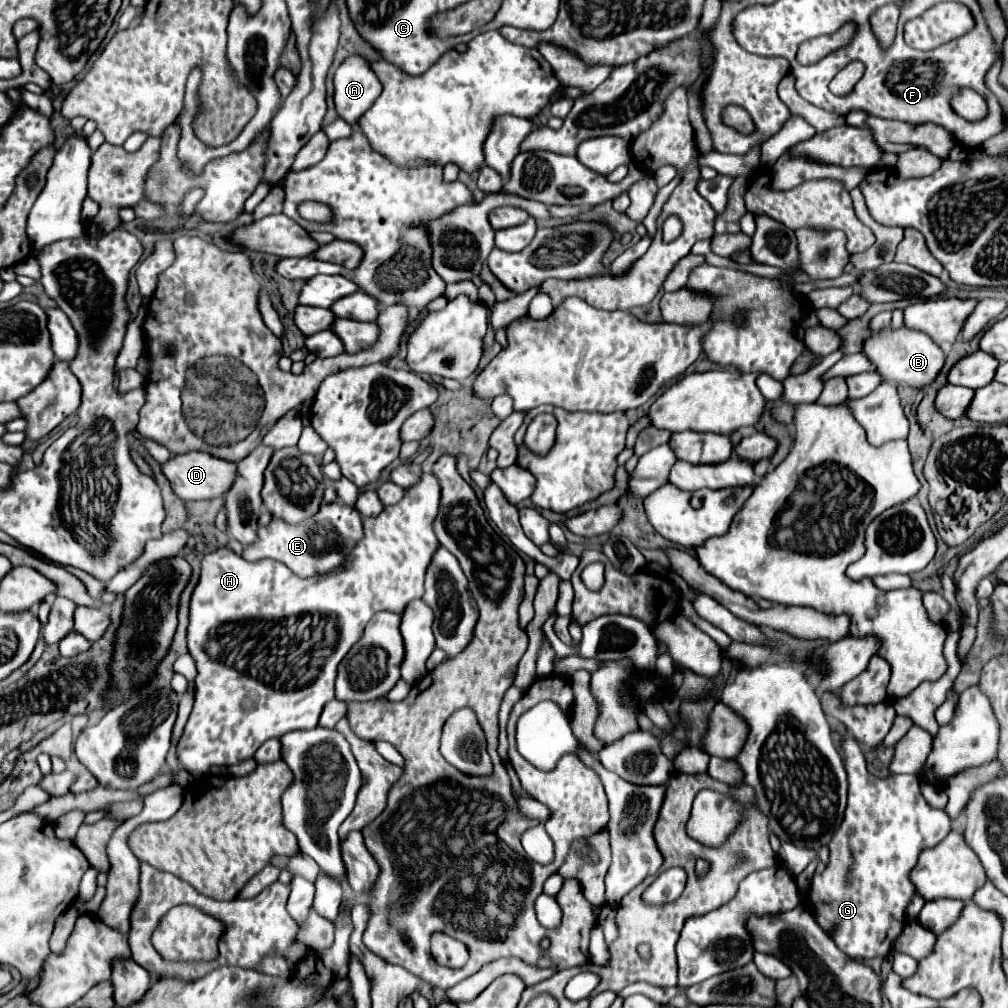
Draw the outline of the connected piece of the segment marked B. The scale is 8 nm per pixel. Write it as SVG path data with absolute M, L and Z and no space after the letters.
M904 327L896 329L896 331L886 329L884 333L868 337L864 341L864 353L876 365L876 371L886 381L896 381L900 385L908 385L914 389L922 389L922 387L928 387L930 383L934 383L946 361L944 351L928 335L924 335L920 331L910 331Z

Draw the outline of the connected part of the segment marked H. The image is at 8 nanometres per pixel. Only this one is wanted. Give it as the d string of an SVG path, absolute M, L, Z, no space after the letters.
M424 473L422 481L410 489L406 489L406 495L400 503L386 507L378 517L364 517L364 537L360 541L358 547L354 547L354 551L350 551L348 559L344 559L344 563L320 577L310 577L310 579L298 579L286 565L274 561L274 559L262 559L256 563L248 563L246 559L242 559L240 555L236 555L230 547L220 547L212 553L208 553L202 559L202 571L200 571L200 581L194 587L192 599L190 599L190 625L188 625L188 651L196 661L198 667L198 675L196 675L196 697L194 697L194 709L190 713L190 719L186 723L184 735L178 743L178 761L180 765L194 777L202 777L210 771L212 765L236 765L248 757L252 757L258 747L272 739L272 737L282 737L286 731L296 731L296 729L310 729L310 727L318 727L318 719L322 715L322 707L334 699L334 679L338 675L338 663L346 657L346 653L350 651L350 647L362 637L366 623L370 621L370 617L382 609L394 611L394 613L402 613L406 609L406 605L414 599L422 599L422 583L426 577L426 567L430 567L430 559L434 557L434 551L438 551L440 543L438 537L434 535L434 519L440 511L441 497L440 483L436 479L434 473Z

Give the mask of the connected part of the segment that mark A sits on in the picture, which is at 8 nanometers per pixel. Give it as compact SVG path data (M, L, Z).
M362 55L346 57L336 69L334 103L344 121L354 125L380 93L382 85Z

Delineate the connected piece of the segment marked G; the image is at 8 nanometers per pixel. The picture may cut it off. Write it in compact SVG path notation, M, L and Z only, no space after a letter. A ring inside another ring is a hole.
M842 723L836 725L838 735L842 737L842 751L846 759L848 771L848 807L846 817L838 831L834 833L830 847L830 863L826 871L814 875L812 891L808 903L812 903L814 917L822 929L834 927L832 939L842 953L852 959L872 959L872 957L886 957L896 937L902 933L906 925L906 909L916 895L916 887L910 879L910 871L918 863L918 855L924 849L936 847L952 829L950 817L942 809L934 809L926 803L920 791L918 775L890 775L890 779L878 779L868 773L864 755L856 739L852 739Z

